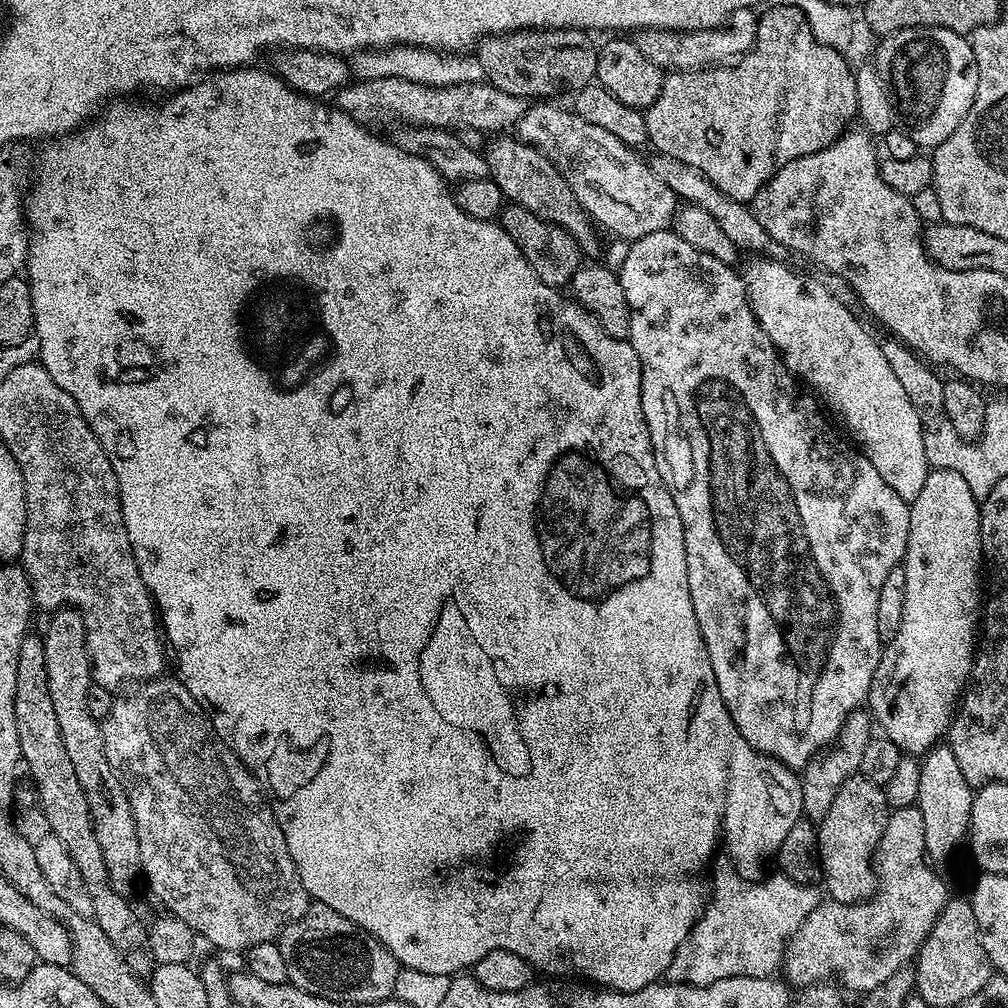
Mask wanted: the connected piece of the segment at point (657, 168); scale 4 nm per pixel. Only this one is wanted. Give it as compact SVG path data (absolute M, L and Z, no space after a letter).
M659 154L653 155L653 157L651 157L650 163L654 174L658 174L658 178L662 178L662 182L666 182L666 186L670 186L670 190L674 190L674 194L681 201L694 206L702 206L702 210L706 210L706 214L714 214L718 226L722 226L726 238L730 238L730 242L734 242L737 250L746 248L752 252L750 254L759 254L764 258L780 258L785 255L786 249L774 238L770 238L770 234L766 230L762 230L762 222L758 222L758 218L747 203L722 194L722 190L718 190L718 186L709 182L701 172L686 166L682 162Z

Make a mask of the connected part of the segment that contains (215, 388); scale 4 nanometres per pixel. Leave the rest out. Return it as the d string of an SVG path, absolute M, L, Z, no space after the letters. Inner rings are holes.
M245 66L245 67L243 67L243 68L230 68L230 69L227 69L227 70L216 70L216 71L213 71L213 72L212 72L212 73L211 73L211 74L208 74L208 75L205 75L205 76L204 76L204 77L203 77L203 79L201 79L201 80L200 80L200 81L199 81L199 82L196 82L196 83L193 83L193 84L192 84L192 85L191 85L191 86L189 86L189 87L187 87L187 88L181 88L181 89L179 89L179 90L177 90L177 91L175 91L175 92L173 92L173 93L171 93L171 95L169 95L169 96L168 96L168 97L167 97L167 98L164 98L164 99L161 99L161 100L164 100L164 101L162 101L162 102L161 102L161 104L160 104L160 105L158 105L158 106L157 106L157 108L143 108L143 106L142 106L142 105L140 105L140 104L124 104L124 103L128 103L128 102L112 102L112 103L109 103L109 104L108 104L108 105L107 105L107 107L105 107L105 108L104 108L104 109L103 109L103 112L102 112L102 114L100 114L100 115L97 115L97 116L96 116L96 117L95 117L95 119L93 119L93 120L92 120L92 121L91 121L91 122L89 122L89 123L87 123L87 124L85 124L85 125L83 125L83 127L81 127L81 128L80 128L80 129L79 129L79 130L77 130L77 131L75 131L75 132L73 132L73 133L71 133L71 134L69 134L69 135L66 135L66 136L62 136L62 137L59 137L59 139L57 139L57 140L56 140L56 141L55 141L55 142L52 142L52 143L49 143L49 144L52 144L52 145L50 145L50 146L49 146L49 148L48 148L48 149L46 149L46 150L45 150L45 152L44 152L44 157L42 157L42 158L41 158L41 160L40 160L40 173L38 173L38 174L37 174L37 176L36 176L36 185L34 185L34 186L33 186L33 188L32 188L32 193L30 193L30 194L29 194L29 196L28 196L28 193L27 193L27 196L26 196L26 223L27 223L27 225L28 225L28 230L29 230L29 234L28 234L28 259L27 259L27 261L26 261L26 279L27 279L27 281L28 281L28 288L29 288L29 290L30 290L30 298L31 298L31 299L32 299L32 326L33 326L33 329L34 329L34 334L35 334L35 335L36 335L36 337L37 337L37 338L38 338L38 342L39 342L39 343L40 343L40 355L39 355L39 357L38 357L38 360L39 360L39 363L41 363L41 364L43 364L43 365L44 365L44 369L45 369L45 370L46 370L46 371L47 371L47 372L48 372L48 373L49 373L49 374L50 374L50 378L54 378L54 382L58 382L58 386L62 386L62 390L66 390L66 394L70 394L70 398L74 398L74 402L75 402L75 403L76 403L76 404L77 404L77 406L78 406L78 407L79 407L79 408L80 408L80 413L81 413L81 414L82 414L82 418L86 418L86 422L87 422L87 423L88 423L88 425L89 425L89 426L90 426L90 430L91 430L91 431L92 431L92 432L93 432L93 433L94 433L94 434L95 434L95 435L96 435L96 437L97 437L97 438L98 438L98 442L99 442L99 443L100 443L100 445L101 445L101 446L102 446L102 450L103 450L103 451L104 451L104 452L105 452L105 454L107 454L107 455L108 455L108 457L109 457L109 458L110 458L110 466L111 466L111 467L112 467L112 469L113 469L113 470L114 470L114 474L115 474L115 475L116 475L116 477L117 477L117 478L118 478L118 490L119 490L119 491L120 491L120 505L121 505L121 506L122 506L122 518L123 518L123 519L124 519L124 525L125 525L125 526L126 526L126 534L127 534L127 535L128 535L128 537L129 537L129 538L130 538L130 546L131 546L131 547L132 547L132 553L133 553L133 554L134 554L134 558L135 558L135 559L136 559L136 561L137 561L137 562L138 562L138 570L139 570L139 571L140 571L140 573L141 573L141 574L142 574L142 582L143 582L143 583L144 583L144 584L145 584L145 586L147 586L147 587L148 587L148 591L149 591L149 593L150 593L150 595L151 595L151 598L152 598L152 603L153 603L153 605L154 605L154 607L155 607L155 609L156 609L156 611L157 611L157 613L158 613L158 620L159 620L159 623L160 623L160 624L161 624L161 625L162 625L162 632L163 632L163 635L164 635L164 636L165 636L165 637L166 637L166 640L167 640L167 643L168 643L168 644L169 644L169 645L170 645L170 648L171 648L171 644L170 644L170 643L172 643L172 648L173 648L173 650L174 650L174 651L176 651L176 664L177 664L177 666L178 666L178 667L180 667L180 673L178 673L178 679L179 679L179 681L180 681L180 683L181 683L181 684L184 684L184 685L185 685L185 686L186 686L186 690L190 690L190 694L191 694L191 695L192 695L192 696L193 696L193 697L194 697L194 698L195 698L195 699L196 699L196 700L198 700L198 701L200 701L200 703L201 703L201 705L204 705L204 706L206 706L206 708L207 708L207 711L208 711L208 712L209 712L209 713L210 713L210 719L211 719L211 722L212 722L212 728L213 728L213 729L214 729L214 730L215 730L215 731L216 731L216 732L217 732L217 734L219 734L219 736L220 736L220 739L221 739L221 740L223 740L223 741L224 741L224 743L225 743L225 744L227 744L227 745L228 745L228 749L229 749L229 750L230 750L230 751L232 751L232 752L233 752L233 754L235 754L235 755L236 755L236 757L238 757L238 759L240 759L240 760L241 760L241 762L243 762L243 763L244 763L244 765L246 765L246 767L248 767L248 768L249 768L249 769L250 769L250 770L251 770L251 771L252 771L252 774L253 774L253 776L255 776L255 777L256 777L256 779L257 779L257 780L259 780L259 781L260 781L260 783L261 783L261 785L263 785L263 787L264 787L264 788L265 788L265 789L267 789L267 791L268 791L268 792L269 792L269 793L271 793L271 792L270 792L270 791L272 791L272 792L273 792L273 794L274 794L274 795L276 795L276 796L277 796L277 800L276 800L276 801L275 801L275 800L274 800L274 799L273 799L273 800L272 800L272 801L271 801L271 804L270 804L270 807L271 807L271 809L272 809L272 812L273 812L273 813L274 813L274 815L275 815L275 816L276 816L276 821L277 821L277 822L278 822L278 826L279 826L279 827L280 827L280 829L281 829L281 830L282 830L282 834L283 834L283 835L284 835L284 837L285 837L285 838L286 838L286 850L290 850L290 858L294 858L294 866L295 866L295 867L296 867L296 877L298 877L298 879L300 879L300 881L301 881L301 882L302 882L302 886L303 886L303 887L304 887L304 888L305 888L305 889L306 889L306 891L308 891L308 895L309 895L309 897L311 897L311 899L312 899L312 900L313 900L313 901L315 901L315 903L318 903L318 904L325 904L325 905L326 905L326 906L330 906L330 910L338 910L338 914L342 914L342 918L350 918L350 922L354 922L354 923L355 923L355 924L356 924L356 925L358 925L358 927L360 927L360 928L361 928L361 929L362 929L362 930L366 930L366 931L367 931L367 932L369 932L369 934L371 934L371 935L372 935L372 937L373 937L373 938L374 938L374 939L376 939L376 940L377 940L377 941L378 941L378 942L382 942L382 943L383 943L383 944L384 944L384 945L386 945L386 947L387 947L387 948L388 948L388 949L390 949L390 950L391 950L391 952L392 952L392 957L393 957L393 958L395 958L395 959L396 959L396 962L397 962L397 964L399 964L399 965L401 965L401 966L403 966L403 967L406 967L406 968L409 968L409 969L410 969L410 970L422 970L422 971L424 971L424 972L425 972L425 973L426 973L426 974L442 974L442 975L443 975L443 976L446 976L446 977L449 977L449 978L451 978L451 977L453 977L453 976L455 976L455 975L457 975L457 974L460 974L460 973L463 973L463 972L464 972L464 971L465 971L465 970L468 970L468 969L471 969L471 968L472 968L472 967L473 967L473 966L475 966L475 964L477 964L477 962L479 962L479 960L481 960L481 959L482 959L482 958L486 958L486 954L490 954L490 950L510 950L510 952L511 952L511 953L512 953L512 954L518 954L518 958L522 958L522 959L523 959L523 960L524 960L524 961L525 961L525 962L526 962L526 963L527 963L527 964L529 964L529 965L530 965L530 967L531 967L531 968L533 968L533 970L535 970L535 971L536 971L536 972L537 972L537 973L540 973L540 972L549 972L549 974L550 974L550 975L552 975L552 976L549 976L549 977L552 977L552 978L583 978L583 979L584 979L584 980L585 980L585 981L588 981L588 982L591 982L591 983L592 983L592 984L593 984L593 985L596 985L596 986L599 986L599 987L602 987L602 988L612 988L612 989L614 989L614 990L615 990L615 992L633 992L633 991L634 991L634 990L642 990L642 989L643 989L643 988L645 988L645 987L646 987L646 986L650 986L650 985L651 985L651 984L654 984L654 983L657 983L657 981L659 981L659 980L660 980L660 979L661 979L661 977L663 977L663 976L664 976L664 975L665 975L665 973L667 973L667 970L668 970L668 967L669 967L669 966L670 966L670 962L671 962L671 961L672 961L672 959L673 959L673 958L674 958L674 954L675 954L675 953L676 953L676 951L677 951L677 950L678 950L678 946L682 946L682 942L683 942L683 941L684 941L684 939L685 939L685 938L686 938L686 934L690 934L690 933L691 933L691 932L692 932L692 928L693 928L693 926L694 926L694 925L695 925L695 924L696 924L696 923L697 923L697 922L698 922L698 918L699 918L699 917L700 917L700 915L702 915L702 913L704 913L704 907L705 907L705 906L706 906L706 905L708 905L708 902L709 902L709 899L710 899L710 868L709 868L709 872L708 872L708 859L710 859L710 858L711 858L711 856L712 856L712 851L714 851L714 850L715 850L715 848L716 848L716 835L718 835L718 834L719 834L719 832L720 832L720 833L721 833L721 836L722 836L722 840L723 840L723 842L724 842L724 844L725 844L725 846L726 846L726 850L727 850L727 852L728 852L728 854L729 854L729 856L730 856L730 858L731 858L731 860L729 860L729 861L730 861L730 864L731 864L731 867L733 867L733 868L734 868L734 869L735 869L735 871L736 871L736 872L737 872L737 873L739 873L739 875L740 875L740 876L741 876L741 877L742 877L742 879L744 879L744 880L755 880L755 881L757 881L757 880L759 880L759 879L761 879L761 876L762 876L762 875L763 875L763 874L764 874L764 873L765 873L765 870L766 870L766 869L764 869L764 868L765 868L765 866L766 866L766 865L767 865L767 864L768 864L768 863L769 863L769 862L770 862L770 861L771 861L771 860L772 860L772 859L773 859L773 858L774 858L774 857L775 857L775 855L776 855L776 852L777 852L777 850L778 850L778 846L780 846L780 845L781 845L781 844L782 844L782 840L776 840L776 844L772 844L772 848L768 848L768 852L760 852L760 856L756 856L756 860L752 860L752 832L732 832L732 824L728 824L728 820L720 820L720 808L728 808L728 800L736 800L736 792L742 792L742 782L744 782L744 780L746 780L746 778L748 778L748 772L750 772L750 768L746 768L746 766L744 766L744 758L742 758L742 748L744 748L744 747L746 747L746 745L747 745L747 743L746 743L746 741L745 741L745 740L741 740L741 739L740 739L740 731L739 731L739 730L738 730L738 726L734 726L734 725L733 725L733 724L732 724L732 719L731 719L731 718L730 718L730 714L729 714L729 713L728 713L728 711L727 711L727 710L726 710L726 702L722 702L722 694L721 694L721 693L720 693L720 691L719 691L719 690L718 690L718 678L714 678L714 666L710 666L710 654L706 654L706 642L705 642L705 641L704 641L704 639L703 639L703 638L702 638L702 630L698 630L698 618L694 618L694 602L690 602L690 582L689 582L689 581L688 581L688 575L687 575L687 574L686 574L686 546L685 546L685 545L684 545L684 527L683 527L683 526L682 526L682 518L681 518L681 517L680 517L680 515L679 515L679 514L678 514L678 506L674 506L674 498L673 498L673 497L672 497L672 495L671 495L671 494L670 494L670 490L669 490L669 489L668 489L668 487L666 487L666 486L665 486L665 484L664 484L664 483L663 483L663 482L662 482L662 478L661 478L661 477L660 477L660 475L659 475L659 474L658 474L658 466L657 466L657 465L656 465L656 463L655 463L655 462L654 462L654 450L653 450L653 449L652 449L652 443L651 443L651 442L650 442L650 430L649 430L649 429L648 429L648 427L647 427L647 426L646 426L646 418L645 418L645 417L644 417L644 415L643 415L643 414L642 414L642 374L641 374L641 373L640 373L640 363L639 363L639 362L638 362L638 354L637 354L637 353L636 353L636 351L635 351L635 350L634 350L634 346L633 346L633 345L632 345L632 344L631 344L631 343L630 343L630 342L629 342L629 341L628 341L628 340L619 340L619 339L618 339L618 338L614 338L614 337L613 337L613 336L611 336L611 335L610 335L610 334L606 334L606 330L605 330L605 329L604 329L604 327L602 327L602 326L601 326L601 325L600 325L600 323L598 323L598 321L597 321L597 320L596 320L596 319L594 319L594 317L593 317L593 316L591 316L591 315L590 315L590 314L589 314L589 313L588 313L588 312L587 312L587 311L585 311L585 309L584 309L584 308L581 308L581 307L580 307L580 305L579 305L579 304L577 304L577 303L576 303L576 301L575 301L575 300L573 300L573 299L571 299L571 298L569 298L569 297L568 297L568 296L567 296L567 295L564 295L564 294L561 294L561 293L560 293L560 292L559 292L559 291L557 291L557 289L555 289L555 288L552 288L552 287L551 287L551 286L550 286L550 285L548 285L548 284L544 284L544 283L543 283L543 282L542 282L542 278L538 278L538 274L534 274L534 270L533 270L533 269L532 269L532 267L531 267L531 266L530 266L530 262L526 262L526 258L525 258L525 257L524 257L524 255L523 255L523 254L522 254L522 250L518 250L518 246L514 246L514 238L510 238L510 234L506 234L506 230L505 230L505 229L504 229L504 228L502 228L502 227L500 227L500 225L499 225L499 223L496 223L496 222L493 222L493 221L490 221L490 220L479 220L479 219L478 219L478 218L470 218L470 214L466 214L466 213L465 213L465 212L464 212L464 211L463 211L463 210L462 210L462 209L461 209L461 208L460 208L460 207L459 207L459 206L458 206L458 202L457 202L457 201L456 201L456 198L455 198L455 195L454 195L454 192L453 192L453 189L452 189L452 188L451 188L451 187L450 187L450 184L449 184L449 181L447 181L447 180L445 180L445 179L444 179L444 177L442 177L442 176L440 176L440 175L439 175L439 174L438 174L438 170L434 170L434 166L433 166L433 165L432 165L432 164L431 164L431 162L429 162L429 160L424 160L424 159L422 159L422 157L420 157L420 156L418 156L418 155L416 155L416 153L415 153L415 151L412 151L412 150L409 150L409 149L408 149L408 152L407 152L407 150L406 150L406 149L404 149L404 148L399 148L399 146L398 146L398 145L396 145L396 144L391 144L391 142L390 142L390 141L388 141L388 140L383 140L383 138L382 138L382 137L380 137L380 136L375 136L375 134L374 134L374 133L372 133L372 132L375 132L375 131L372 131L372 130L369 130L369 129L368 129L368 128L367 128L367 127L365 127L365 125L362 125L362 124L360 124L360 123L359 123L359 122L358 122L358 121L357 121L357 120L355 120L355 119L354 119L354 118L353 118L353 116L349 116L349 115L348 115L348 113L347 113L347 112L345 112L345 111L343 111L343 110L341 110L341 109L340 109L340 108L339 108L339 107L336 107L336 106L333 106L333 108L327 108L327 106L326 106L326 105L324 105L324 104L320 104L320 103L324 103L324 102L321 102L321 101L320 101L320 100L319 100L319 99L316 99L316 98L313 98L313 97L311 97L311 96L309 96L309 95L304 95L304 94L303 94L303 93L301 93L301 92L296 92L296 91L295 91L295 89L293 89L293 88L290 88L290 87L288 87L288 86L287 86L287 85L286 85L286 84L285 84L285 83L284 83L284 81L283 81L283 80L282 80L282 79L281 79L281 78L280 78L280 76L278 76L278 75L277 75L277 73L276 73L276 72L275 72L275 71L272 71L272 70L270 70L270 72L263 72L263 70L262 70L262 69L260 69L260 68L256 68L256 67L257 67L257 66ZM330 230L332 230L332 237L331 237L331 238L330 238L330 246L328 246L328 249L326 249L326 250L325 250L325 252L324 252L324 260L320 260L320 248L319 248L319 244L320 244L320 237L322 237L322 236L323 236L323 235L324 235L324 234L325 234L325 233L326 233L326 232L328 232L328 231L330 231ZM344 240L360 240L360 244L356 244L356 248L352 248L352 256L344 256L344 248L340 248L340 244L344 244ZM348 260L356 260L356 272L360 272L360 276L356 276L356 284L360 284L360 304L356 304L356 308L348 308L348 300L344 300L344 304L340 304L340 292L348 292L348 284L344 284L344 280L340 280L340 276L344 276L344 272L352 272L352 268L344 268L344 264L348 264Z

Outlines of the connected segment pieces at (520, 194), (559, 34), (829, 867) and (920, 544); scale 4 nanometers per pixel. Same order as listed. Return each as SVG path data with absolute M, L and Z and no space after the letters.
M496 138L493 144L491 141L487 145L486 159L491 179L502 190L505 201L522 206L538 214L538 218L566 230L578 242L581 253L599 253L602 244L596 241L597 229L588 213L576 203L576 195L570 190L566 178L562 178L562 174L533 144L525 144L519 138L504 139L508 138Z
M541 28L539 30L521 30L518 32L510 32L503 36L485 36L480 41L478 47L475 49L475 59L482 62L482 70L486 77L487 83L494 85L498 90L506 90L506 94L514 94L515 96L522 96L525 98L560 98L563 92L569 92L569 94L575 94L581 92L588 84L593 83L596 80L596 54L597 49L592 48L593 37L589 35L583 28Z
M857 774L842 782L834 803L830 810L826 810L816 830L820 875L831 899L843 904L860 904L876 894L878 873L874 857L886 830L889 811L887 791L881 785L870 782L870 778Z
M934 468L929 471L926 483L922 485L922 490L918 498L910 502L910 534L908 535L908 545L904 551L902 567L906 574L906 606L902 606L902 626L898 626L898 634L889 644L883 645L878 662L878 670L874 670L874 682L868 691L866 701L875 723L882 727L883 735L889 740L893 740L901 753L911 754L917 758L923 757L924 753L937 747L945 739L946 733L952 726L954 713L958 708L958 701L972 675L972 662L974 653L978 648L978 625L982 616L982 542L980 541L980 501L970 494L970 486L966 486L962 474L954 474L954 470L942 470Z

